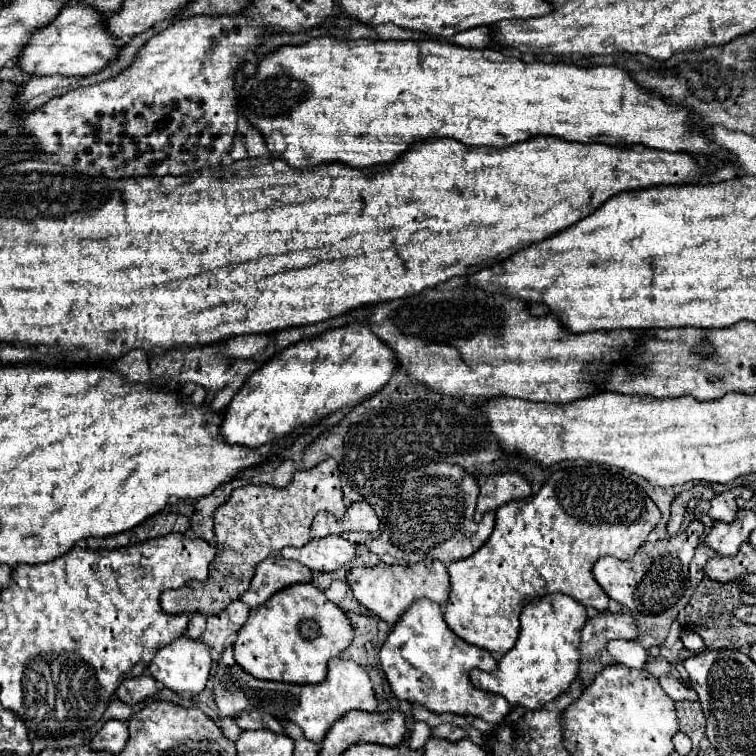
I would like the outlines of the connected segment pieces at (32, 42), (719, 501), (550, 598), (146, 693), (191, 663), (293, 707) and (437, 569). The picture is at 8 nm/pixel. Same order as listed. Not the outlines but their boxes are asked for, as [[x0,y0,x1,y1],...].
[[17,5,119,77],[707,487,753,523],[471,595,587,709],[115,675,157,703],[149,637,211,697],[213,647,377,743],[347,561,449,625]]

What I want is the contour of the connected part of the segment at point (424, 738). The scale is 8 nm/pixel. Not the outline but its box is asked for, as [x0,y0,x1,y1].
[409,723,431,749]

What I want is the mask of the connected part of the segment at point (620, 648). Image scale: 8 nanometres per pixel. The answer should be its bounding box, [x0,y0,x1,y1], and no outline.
[611,641,649,669]

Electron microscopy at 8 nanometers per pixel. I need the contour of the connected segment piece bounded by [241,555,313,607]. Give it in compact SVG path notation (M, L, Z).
M273 555L257 567L251 587L247 593L241 595L241 601L245 601L249 607L255 607L267 601L273 593L277 593L283 587L307 581L313 581L311 569L307 569L299 561L289 561L281 555Z

